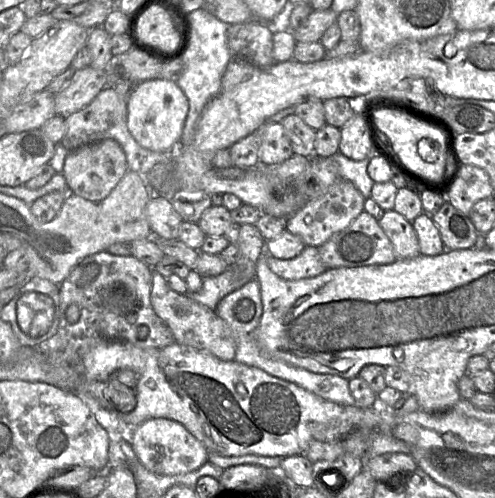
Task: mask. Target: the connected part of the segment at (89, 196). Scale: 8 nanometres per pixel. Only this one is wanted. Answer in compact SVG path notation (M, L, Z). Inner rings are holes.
M104 139L69 152L61 174L72 193L90 201L101 201L110 194L127 171L126 155L121 145L113 139Z

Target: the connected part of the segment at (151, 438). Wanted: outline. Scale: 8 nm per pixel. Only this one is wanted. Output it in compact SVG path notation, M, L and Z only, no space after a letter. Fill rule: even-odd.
M168 418L149 419L130 428L129 442L140 462L159 475L186 474L208 462L209 452L181 423Z

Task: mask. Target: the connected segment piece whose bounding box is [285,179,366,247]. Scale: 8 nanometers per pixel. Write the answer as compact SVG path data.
M338 179L326 193L309 200L299 211L285 220L285 229L298 236L305 245L319 247L332 235L346 228L364 210L365 197L346 179Z

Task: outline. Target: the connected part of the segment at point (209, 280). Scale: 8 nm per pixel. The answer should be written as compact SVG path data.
M229 266L219 275L211 277L202 277L191 269L185 282L186 295L213 310L224 296L236 290L233 289L233 268Z

